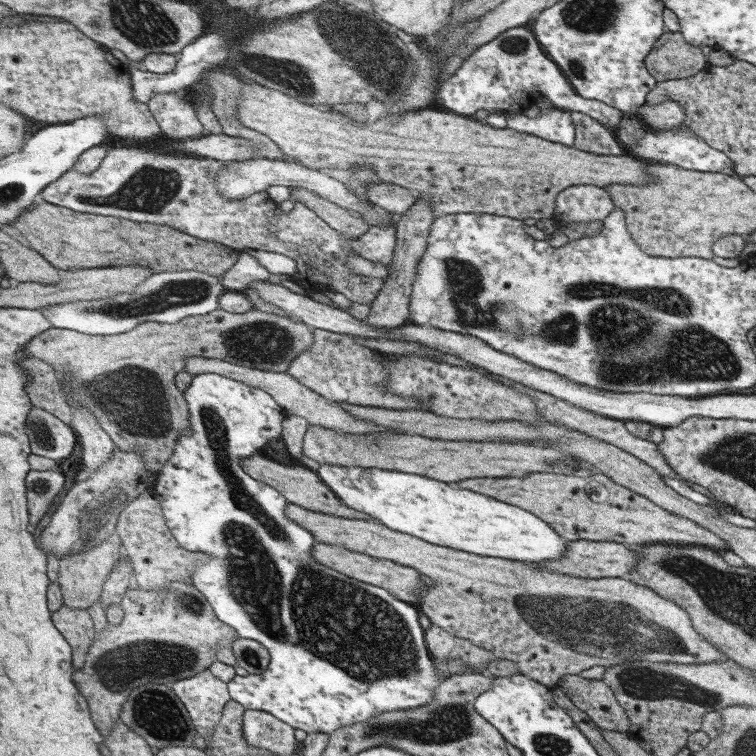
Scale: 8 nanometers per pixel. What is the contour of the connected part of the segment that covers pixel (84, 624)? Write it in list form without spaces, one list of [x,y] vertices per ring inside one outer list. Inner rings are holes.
[[[63,604],[57,612],[53,612],[53,622],[57,622],[61,634],[65,634],[65,638],[75,648],[73,666],[83,668],[85,658],[93,646],[93,640],[97,638],[97,626],[89,610]]]

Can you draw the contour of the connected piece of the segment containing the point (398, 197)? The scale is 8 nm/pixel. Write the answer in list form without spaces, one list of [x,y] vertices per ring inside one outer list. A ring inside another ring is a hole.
[[[383,182],[377,186],[369,186],[367,200],[369,204],[379,206],[387,210],[389,214],[399,214],[399,216],[403,216],[417,202],[411,190],[399,188],[395,184],[383,184]]]

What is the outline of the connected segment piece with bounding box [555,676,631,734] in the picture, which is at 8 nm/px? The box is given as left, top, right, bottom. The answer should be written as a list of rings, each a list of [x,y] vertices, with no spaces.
[[[561,676],[555,684],[579,710],[583,710],[589,720],[601,730],[625,734],[631,730],[627,712],[619,706],[609,686],[601,680],[585,680],[579,676]]]

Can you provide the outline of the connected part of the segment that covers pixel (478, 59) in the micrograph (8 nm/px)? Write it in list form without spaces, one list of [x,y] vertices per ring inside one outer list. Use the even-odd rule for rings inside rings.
[[[523,26],[509,28],[491,42],[479,46],[473,54],[469,54],[469,58],[461,62],[459,70],[447,82],[437,86],[437,102],[453,110],[457,116],[473,116],[477,110],[493,110],[495,116],[505,116],[507,112],[525,110],[537,96],[547,98],[555,110],[583,112],[609,132],[617,130],[621,118],[625,116],[621,110],[615,110],[603,102],[581,98],[573,86],[565,82],[559,66],[543,56],[535,34],[527,32]]]

